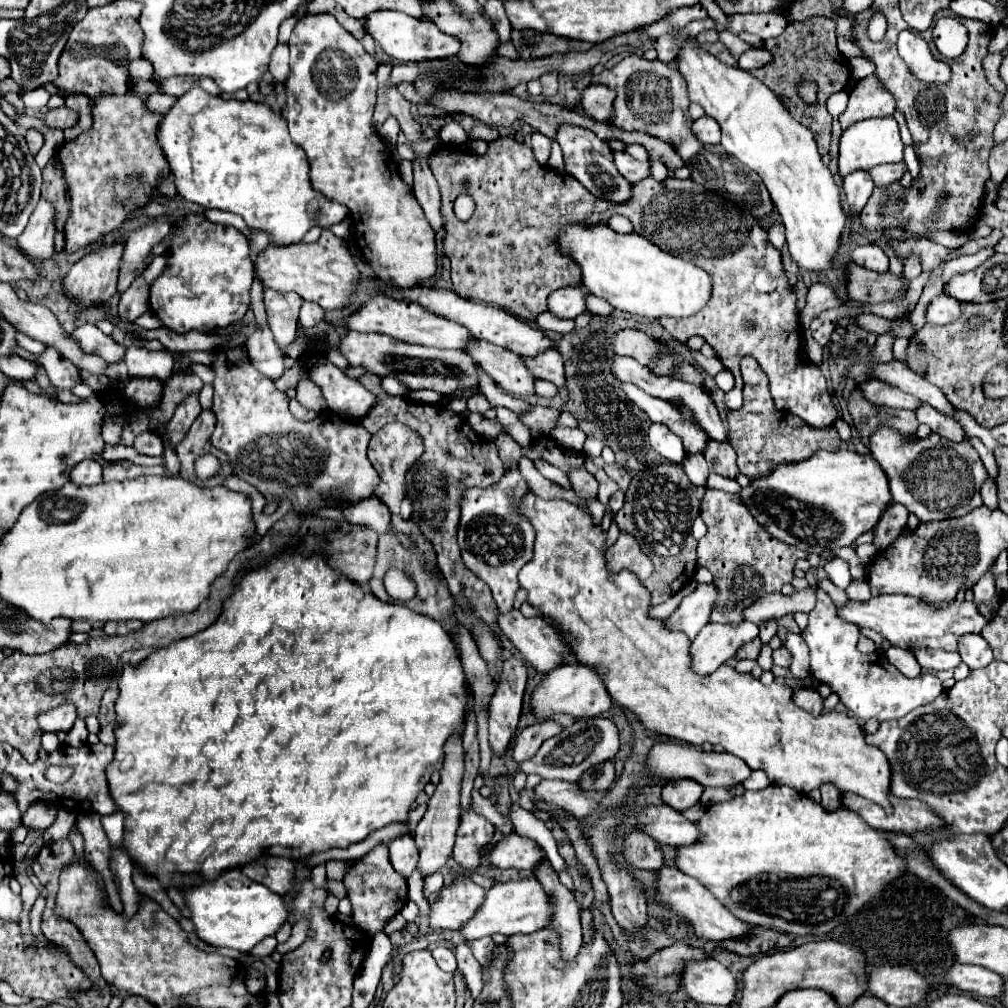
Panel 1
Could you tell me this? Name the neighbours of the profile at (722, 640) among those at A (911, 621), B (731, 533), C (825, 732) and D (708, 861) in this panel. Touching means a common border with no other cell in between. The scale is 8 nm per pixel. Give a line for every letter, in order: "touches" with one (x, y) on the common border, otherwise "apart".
A: apart
B: touches (727, 623)
C: touches (693, 670)
D: apart

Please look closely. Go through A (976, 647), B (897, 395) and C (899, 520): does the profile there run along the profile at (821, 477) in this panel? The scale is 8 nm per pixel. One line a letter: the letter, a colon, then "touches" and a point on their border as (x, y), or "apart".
A: apart
B: apart
C: touches (881, 515)

